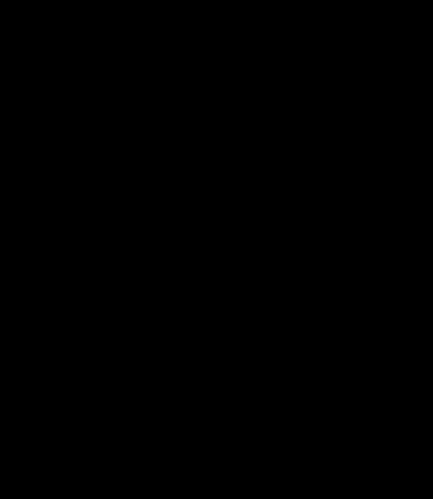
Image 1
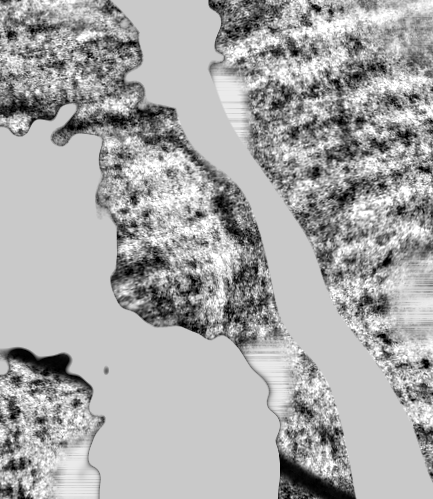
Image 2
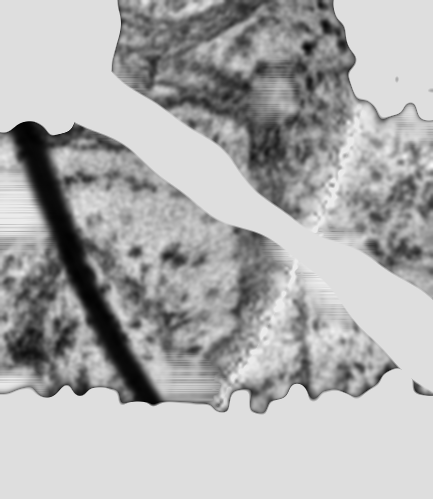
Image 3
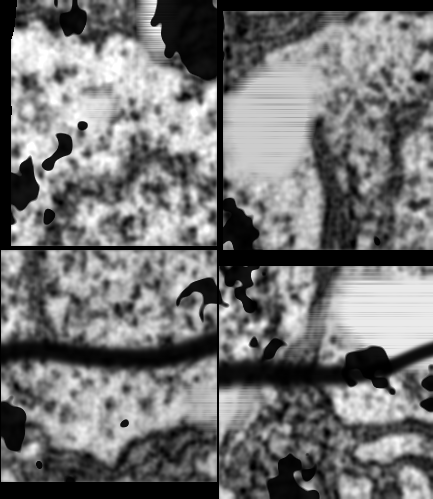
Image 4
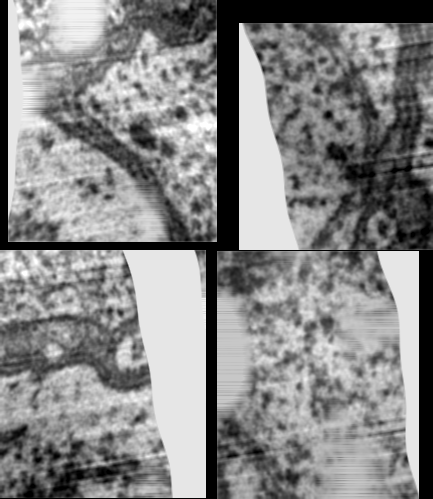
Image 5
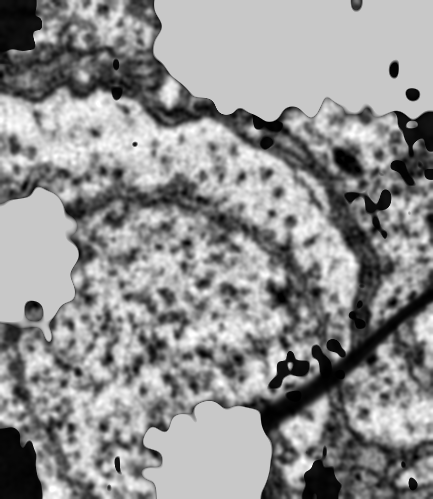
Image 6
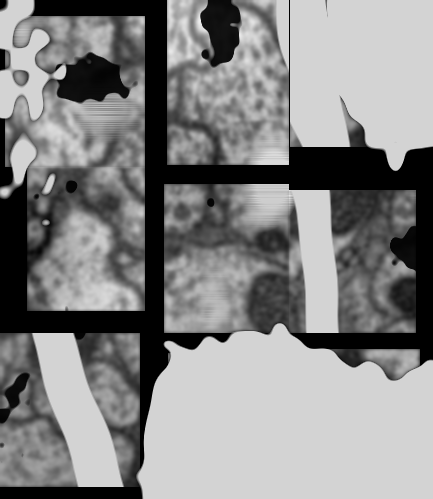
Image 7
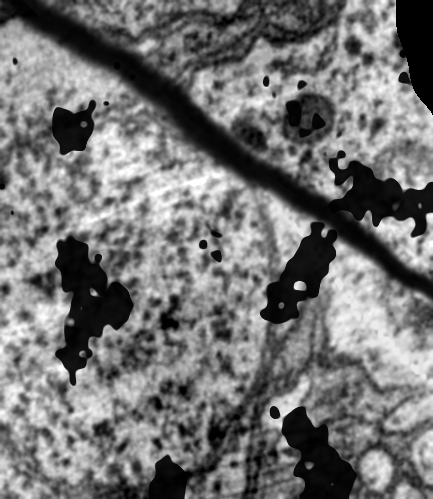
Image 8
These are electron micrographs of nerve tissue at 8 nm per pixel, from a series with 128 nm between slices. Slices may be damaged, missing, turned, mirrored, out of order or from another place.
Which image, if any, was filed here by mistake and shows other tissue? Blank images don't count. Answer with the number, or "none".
7

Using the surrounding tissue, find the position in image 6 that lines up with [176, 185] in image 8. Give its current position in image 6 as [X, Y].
[226, 260]

